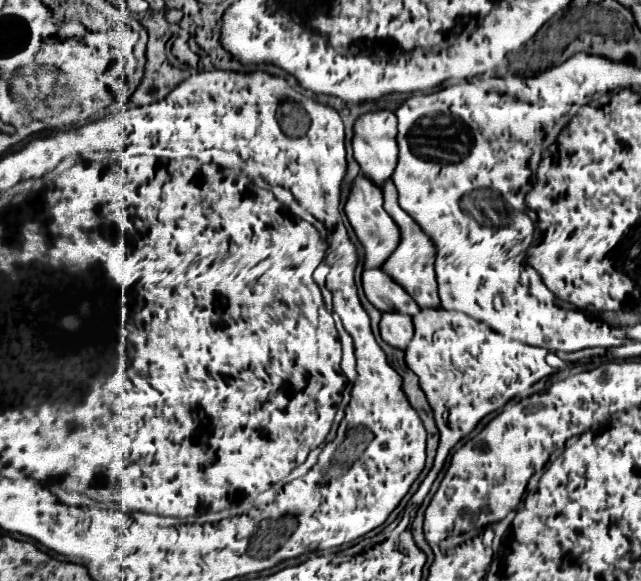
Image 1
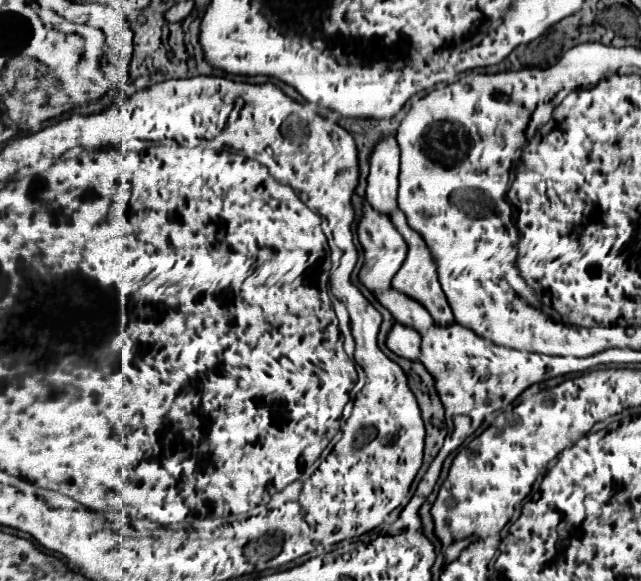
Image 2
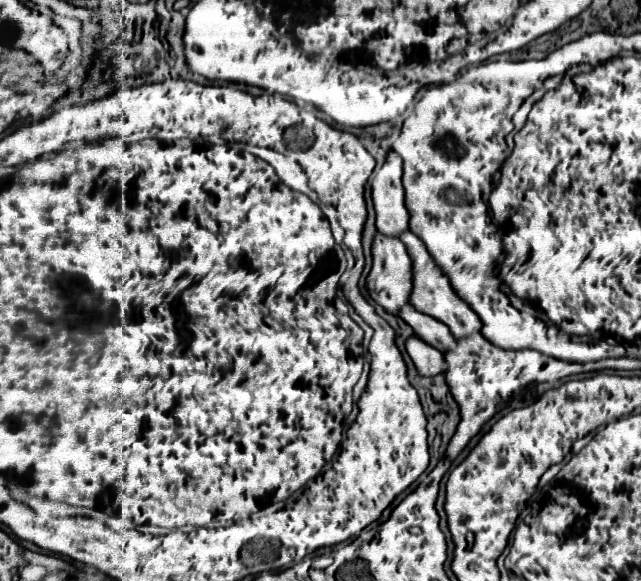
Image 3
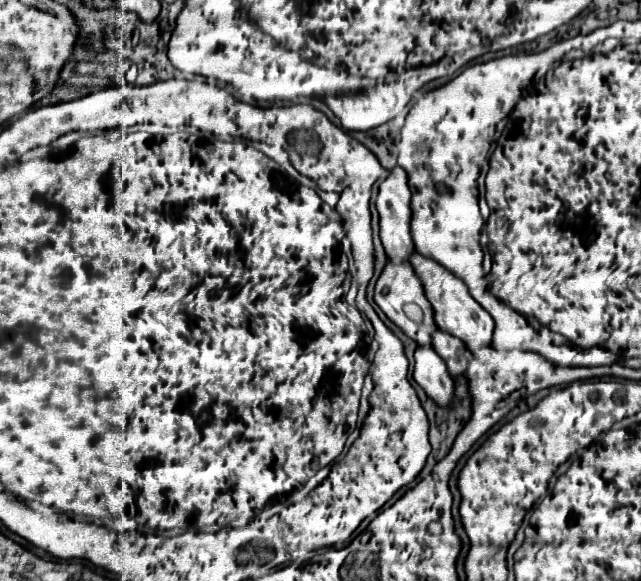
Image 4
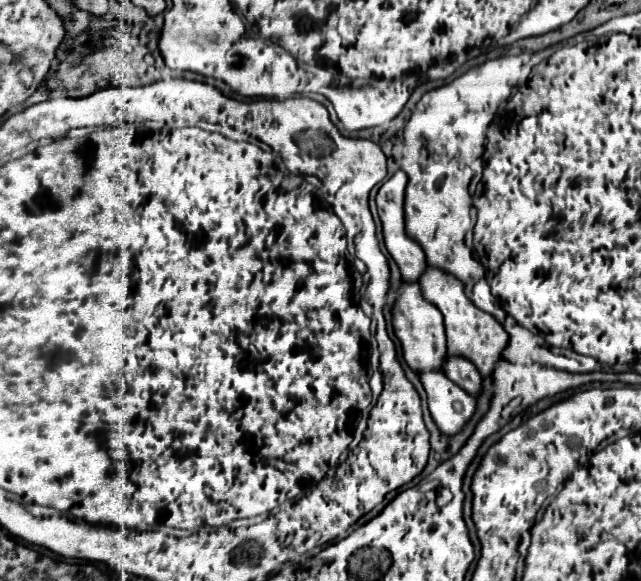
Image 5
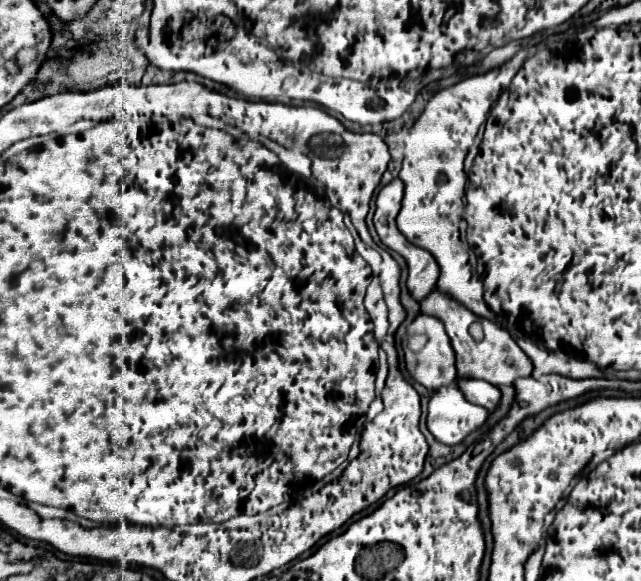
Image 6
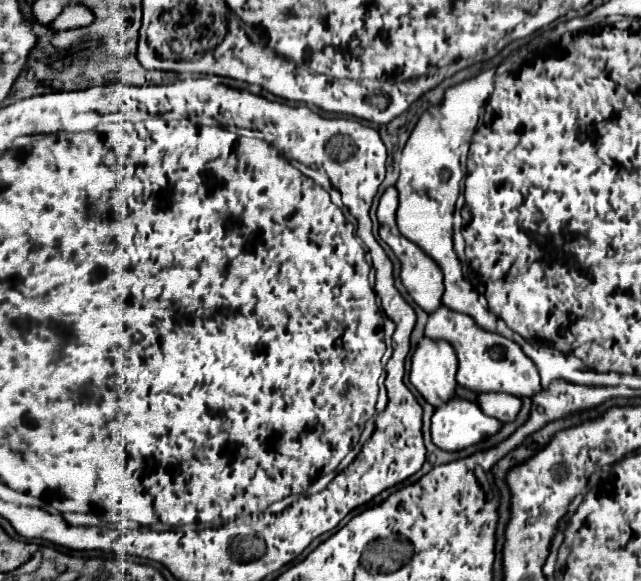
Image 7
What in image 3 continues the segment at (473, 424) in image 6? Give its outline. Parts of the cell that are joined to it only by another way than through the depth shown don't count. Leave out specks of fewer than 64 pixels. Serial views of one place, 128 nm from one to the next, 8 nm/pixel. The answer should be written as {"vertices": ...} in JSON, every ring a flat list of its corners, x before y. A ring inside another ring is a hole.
{"vertices":[[418,336,406,340,406,350,412,354,412,362,418,368,420,376,438,376,444,372,444,354]]}

